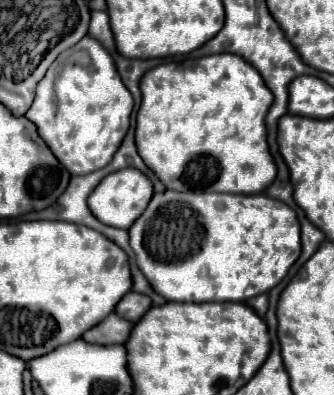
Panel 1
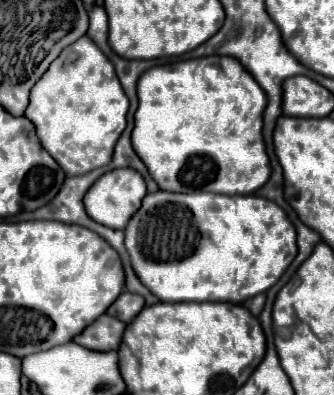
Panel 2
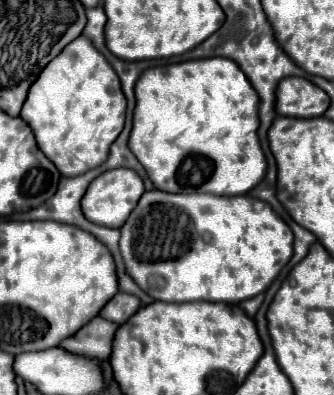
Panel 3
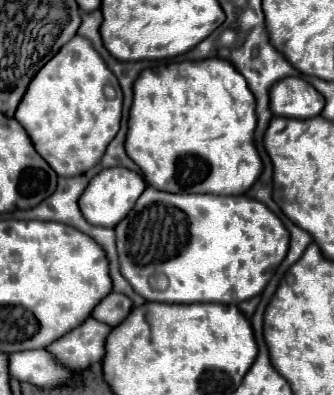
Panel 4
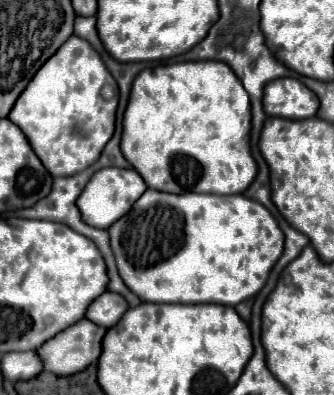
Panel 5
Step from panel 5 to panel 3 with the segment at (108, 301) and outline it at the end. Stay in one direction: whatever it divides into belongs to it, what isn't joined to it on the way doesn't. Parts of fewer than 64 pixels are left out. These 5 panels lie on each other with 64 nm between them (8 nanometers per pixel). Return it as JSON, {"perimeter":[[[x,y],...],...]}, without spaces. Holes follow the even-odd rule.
{"perimeter":[[[118,292],[100,312],[100,316],[116,322],[116,324],[124,324],[128,322],[128,318],[140,308],[140,298],[126,294],[126,292]]]}

